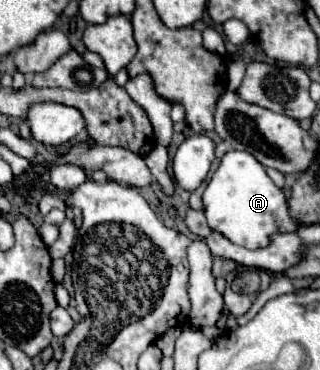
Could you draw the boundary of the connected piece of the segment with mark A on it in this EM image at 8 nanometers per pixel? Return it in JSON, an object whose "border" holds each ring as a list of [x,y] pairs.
{"border":[[[227,151],[221,157],[219,167],[211,175],[203,193],[203,211],[213,231],[223,233],[235,245],[247,249],[267,245],[271,233],[287,233],[297,229],[297,225],[291,225],[291,217],[287,217],[287,201],[283,191],[273,185],[265,173],[265,167],[247,151]]]}

